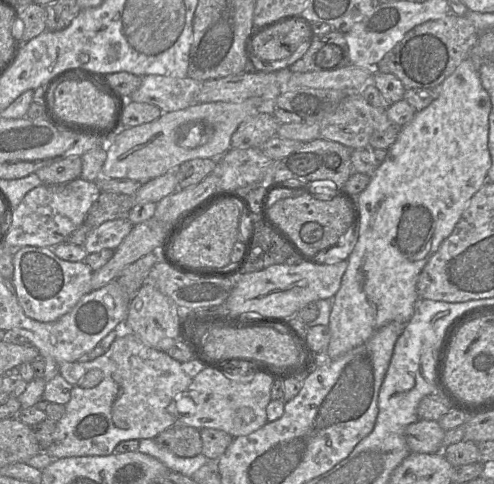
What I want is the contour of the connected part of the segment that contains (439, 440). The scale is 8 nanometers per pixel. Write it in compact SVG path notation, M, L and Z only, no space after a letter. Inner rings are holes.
M419 419L407 426L405 438L410 452L438 453L443 450L445 433L438 421Z

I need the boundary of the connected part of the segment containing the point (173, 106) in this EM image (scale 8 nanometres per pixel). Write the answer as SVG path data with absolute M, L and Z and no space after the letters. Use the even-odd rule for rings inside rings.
M144 76L140 87L130 96L130 101L155 105L162 113L183 110L193 104L202 104L196 103L201 83L190 77Z

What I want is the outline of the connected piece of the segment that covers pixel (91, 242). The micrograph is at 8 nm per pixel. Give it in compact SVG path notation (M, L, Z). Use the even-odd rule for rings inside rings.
M128 218L107 221L91 230L83 248L88 255L104 249L115 250L130 234L133 227Z

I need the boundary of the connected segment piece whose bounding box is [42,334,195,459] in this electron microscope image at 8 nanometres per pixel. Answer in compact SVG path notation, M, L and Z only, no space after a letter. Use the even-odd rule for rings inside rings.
M134 334L117 337L109 349L101 356L87 362L66 362L59 366L59 374L71 385L71 397L65 405L65 414L56 423L54 439L47 449L42 449L53 459L79 456L108 456L116 446L127 440L155 439L163 431L176 425L181 415L193 407L193 399L188 396L194 378L182 368L182 364L166 352L145 345ZM91 369L99 369L104 378L93 388L83 388L78 381Z

